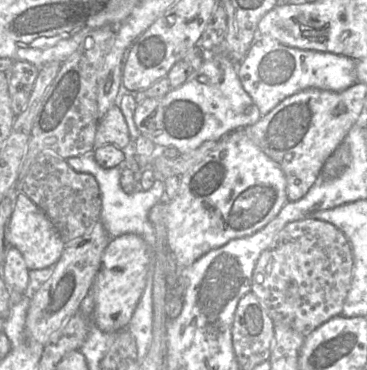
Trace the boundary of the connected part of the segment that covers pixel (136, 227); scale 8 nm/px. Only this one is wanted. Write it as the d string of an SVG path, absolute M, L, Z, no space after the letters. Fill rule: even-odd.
M94 151L83 155L71 157L66 160L67 164L78 173L87 173L94 176L100 192L102 208L100 221L103 224L110 238L115 238L123 234L136 234L141 237L151 250L150 271L155 269L155 229L150 222L148 215L150 209L162 200L165 195L164 179L157 177L153 186L149 190L134 191L131 194L125 193L120 185L120 167L103 168L95 160Z

